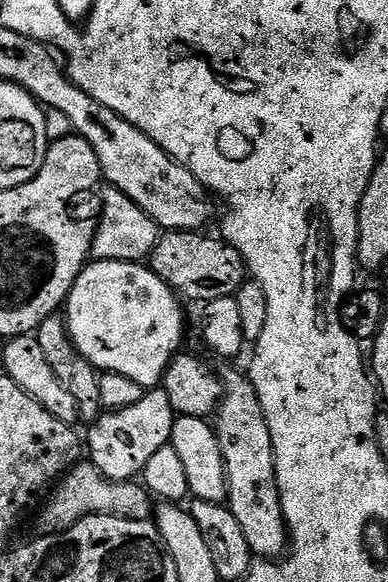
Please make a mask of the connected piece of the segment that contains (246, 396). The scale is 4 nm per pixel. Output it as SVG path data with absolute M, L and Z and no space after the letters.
M234 368L228 369L226 373L223 371L220 379L224 391L212 427L218 436L220 450L224 454L224 468L228 482L228 507L236 518L236 522L240 522L240 530L244 533L244 538L248 538L248 546L255 557L285 557L288 552L290 534L286 526L282 509L282 495L276 478L276 458L272 446L272 434L268 430L268 422L264 418L264 410L260 406L258 392L254 389L254 383L250 381L249 375L242 373L241 376Z

